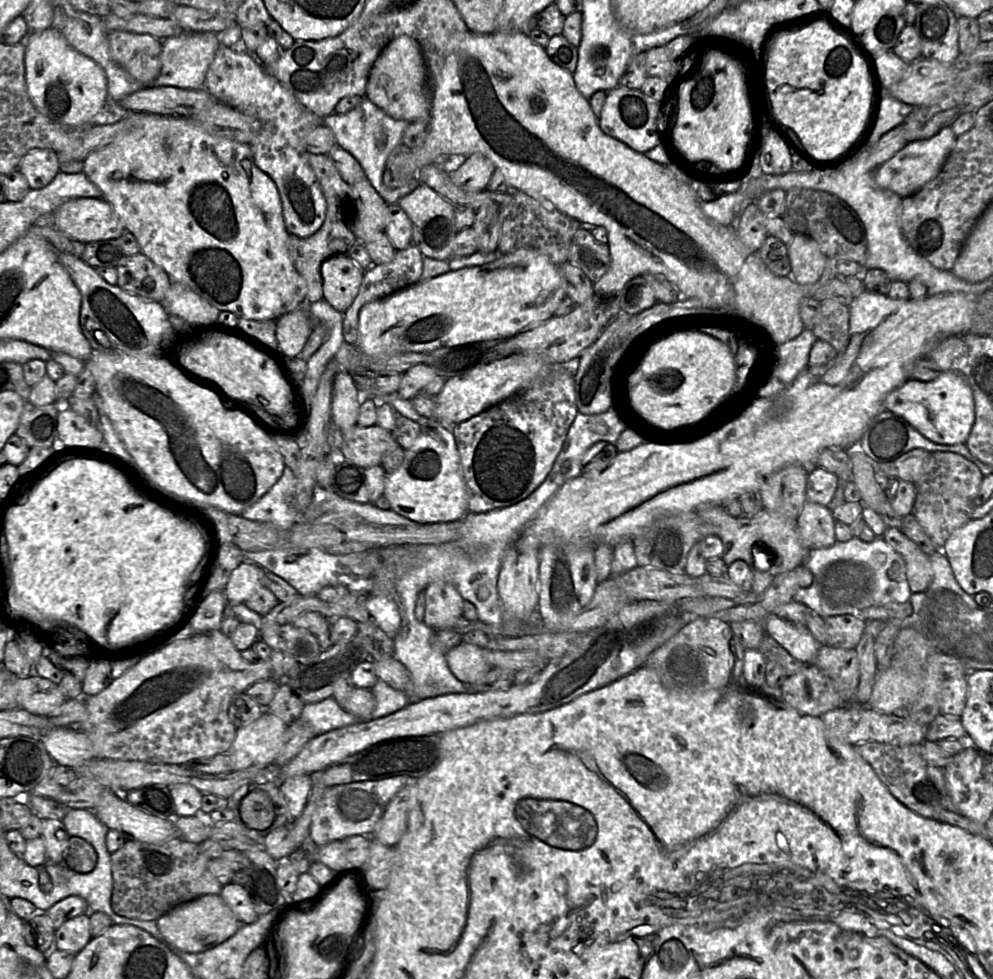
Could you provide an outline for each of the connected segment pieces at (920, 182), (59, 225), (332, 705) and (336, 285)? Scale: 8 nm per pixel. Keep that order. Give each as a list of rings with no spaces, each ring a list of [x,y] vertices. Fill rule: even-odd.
[[[950,126],[942,128],[931,138],[919,139],[906,144],[892,158],[873,173],[876,185],[905,198],[917,192],[935,178],[955,146],[957,136]]]
[[[76,198],[52,214],[54,226],[71,240],[84,244],[118,239],[125,227],[112,205],[101,198]]]
[[[333,697],[305,704],[300,718],[308,722],[317,735],[362,722],[358,717],[341,707]]]
[[[334,256],[321,265],[323,299],[344,313],[357,296],[364,273],[349,256]]]

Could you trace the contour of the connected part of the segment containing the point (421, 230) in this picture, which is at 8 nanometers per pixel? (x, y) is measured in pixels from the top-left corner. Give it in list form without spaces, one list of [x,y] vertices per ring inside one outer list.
[[[419,184],[411,193],[402,197],[398,204],[412,222],[411,244],[416,246],[424,257],[437,260],[449,260],[453,257],[453,242],[459,232],[455,226],[453,204],[424,184]]]

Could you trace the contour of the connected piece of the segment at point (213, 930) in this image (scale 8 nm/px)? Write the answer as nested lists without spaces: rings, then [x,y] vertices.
[[[206,894],[172,908],[159,917],[157,925],[169,944],[184,952],[198,953],[221,944],[233,936],[242,924],[219,895]]]

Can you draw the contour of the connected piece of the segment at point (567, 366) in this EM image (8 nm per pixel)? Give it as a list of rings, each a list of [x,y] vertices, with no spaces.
[[[574,361],[551,363],[526,388],[452,428],[468,493],[468,512],[513,506],[543,483],[578,415],[573,372]]]

